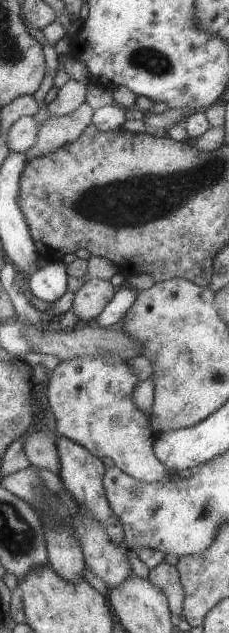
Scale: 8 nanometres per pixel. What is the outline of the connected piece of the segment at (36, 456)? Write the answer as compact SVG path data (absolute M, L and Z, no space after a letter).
M36 428L30 429L28 435L24 435L22 449L31 466L58 474L60 467L58 467L58 457L56 457L56 447L54 447L55 439L55 433L42 432Z

